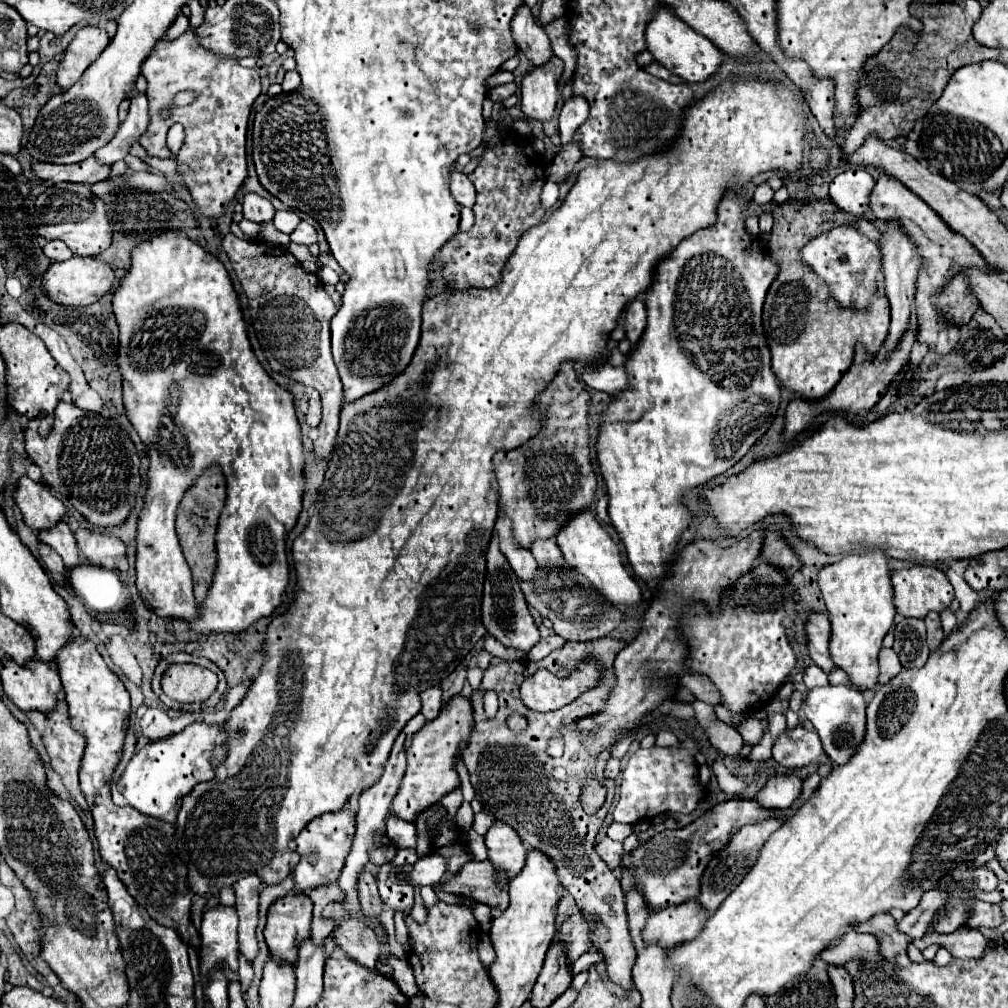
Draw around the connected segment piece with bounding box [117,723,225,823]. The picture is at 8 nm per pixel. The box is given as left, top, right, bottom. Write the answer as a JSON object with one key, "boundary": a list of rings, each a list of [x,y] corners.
{"boundary":[[[191,723],[189,727],[185,727],[181,733],[175,733],[163,741],[155,741],[155,743],[147,743],[143,745],[133,759],[127,763],[125,773],[121,775],[121,779],[117,781],[117,789],[123,793],[123,797],[127,799],[127,803],[137,809],[143,815],[167,821],[167,823],[175,823],[177,811],[181,807],[181,797],[185,793],[189,793],[197,783],[201,781],[209,781],[213,779],[213,759],[223,759],[225,751],[221,749],[221,743],[225,741],[225,733],[223,727],[209,727],[205,723]]]}

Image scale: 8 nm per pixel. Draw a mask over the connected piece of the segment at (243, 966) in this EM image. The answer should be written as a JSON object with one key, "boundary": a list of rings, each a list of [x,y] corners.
{"boundary":[[[239,961],[239,971],[237,973],[239,973],[241,991],[245,993],[247,987],[249,987],[249,983],[251,983],[251,979],[253,979],[253,969],[251,969],[251,965],[247,961]]]}

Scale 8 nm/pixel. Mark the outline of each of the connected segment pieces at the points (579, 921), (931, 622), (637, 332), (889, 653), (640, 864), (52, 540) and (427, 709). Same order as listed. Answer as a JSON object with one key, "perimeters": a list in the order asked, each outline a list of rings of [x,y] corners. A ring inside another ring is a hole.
{"perimeters":[[[[581,913],[569,917],[557,931],[557,941],[563,941],[567,951],[567,963],[571,965],[575,959],[579,959],[585,951],[589,951],[589,927]]],[[[931,611],[927,613],[927,617],[923,619],[925,625],[927,625],[927,645],[931,651],[935,651],[941,641],[943,641],[943,631],[941,631],[941,621],[939,621],[939,613]]],[[[635,299],[627,305],[627,315],[625,315],[625,329],[627,329],[627,339],[635,345],[643,331],[645,331],[645,323],[647,323],[647,311],[645,311],[645,305]]],[[[881,649],[879,653],[879,685],[889,683],[895,675],[901,673],[901,663],[893,649]]],[[[735,797],[731,801],[719,803],[713,809],[705,811],[703,817],[685,825],[683,829],[673,829],[673,831],[665,829],[657,833],[655,837],[643,841],[633,853],[627,853],[621,857],[619,881],[621,881],[623,893],[637,889],[643,895],[649,907],[649,913],[669,905],[679,905],[697,897],[703,869],[707,867],[711,857],[727,845],[731,835],[735,835],[747,823],[761,823],[771,817],[777,819],[777,811],[767,811],[753,799]]],[[[65,521],[57,523],[57,527],[53,527],[53,529],[39,531],[39,539],[45,545],[53,547],[61,555],[61,559],[63,559],[63,563],[65,563],[67,569],[73,569],[73,567],[77,567],[77,565],[83,563],[83,557],[79,555],[79,545],[75,543],[75,535],[67,527]]],[[[431,687],[431,689],[423,691],[421,703],[423,703],[421,713],[425,715],[425,719],[427,719],[427,721],[435,719],[435,717],[439,715],[439,711],[441,711],[441,705],[443,705],[443,703],[441,703],[441,689],[439,689],[439,687]]]]}

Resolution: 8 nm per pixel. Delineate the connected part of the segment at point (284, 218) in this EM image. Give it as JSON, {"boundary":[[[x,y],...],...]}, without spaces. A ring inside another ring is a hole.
{"boundary":[[[287,209],[287,211],[277,211],[275,213],[275,217],[273,217],[273,225],[279,229],[279,231],[283,231],[283,233],[291,233],[297,225],[299,225],[299,217],[297,217],[297,213],[295,211],[291,211],[291,209]]]}

